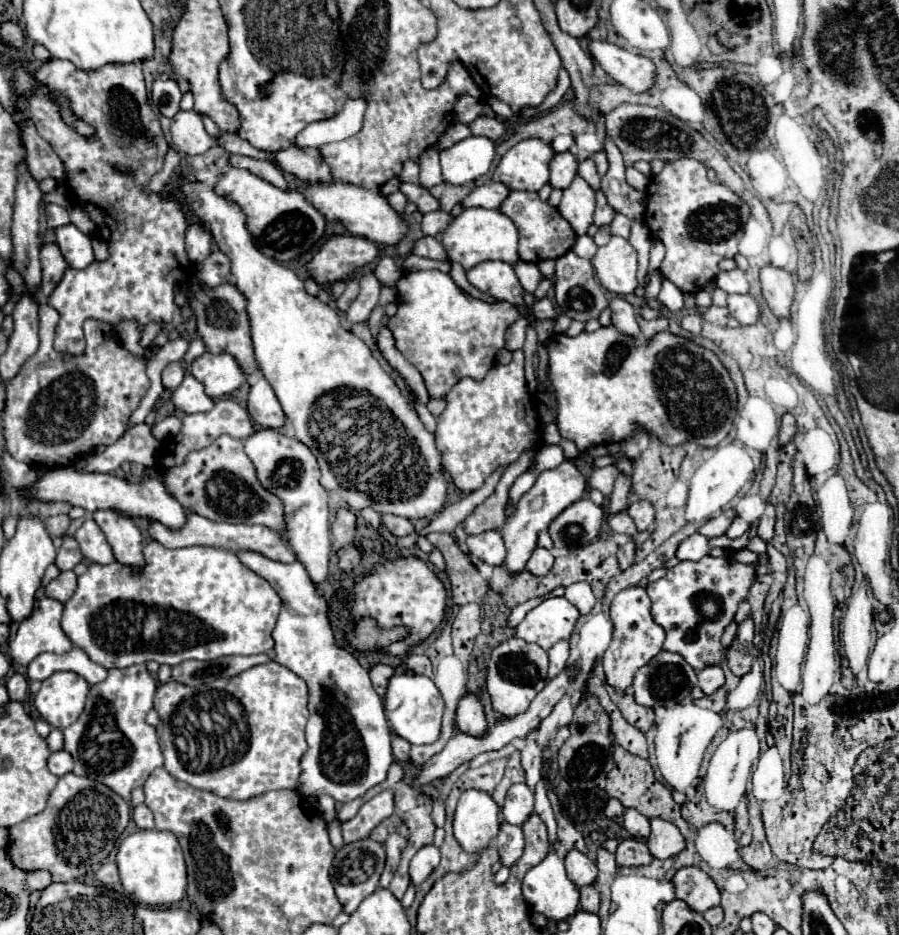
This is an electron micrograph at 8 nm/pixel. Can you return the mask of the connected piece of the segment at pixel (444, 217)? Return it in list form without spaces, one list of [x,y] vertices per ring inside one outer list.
[[[435,210],[435,212],[429,212],[423,216],[423,222],[421,222],[421,230],[423,234],[429,234],[429,236],[435,236],[439,232],[443,232],[449,224],[451,224],[453,216],[443,212],[443,210]]]

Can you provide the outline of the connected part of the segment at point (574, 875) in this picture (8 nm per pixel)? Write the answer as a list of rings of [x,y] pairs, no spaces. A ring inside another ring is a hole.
[[[569,852],[565,858],[567,878],[573,882],[573,886],[579,890],[583,886],[589,886],[597,878],[597,866],[593,860],[589,860],[585,854]]]

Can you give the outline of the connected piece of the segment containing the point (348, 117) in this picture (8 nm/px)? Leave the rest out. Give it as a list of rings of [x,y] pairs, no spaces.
[[[349,98],[349,102],[341,102],[339,114],[335,118],[311,122],[311,126],[307,126],[303,132],[299,132],[295,144],[299,148],[305,148],[305,146],[319,148],[323,144],[339,142],[339,140],[345,140],[345,138],[357,134],[363,124],[365,108],[367,108],[365,98]]]

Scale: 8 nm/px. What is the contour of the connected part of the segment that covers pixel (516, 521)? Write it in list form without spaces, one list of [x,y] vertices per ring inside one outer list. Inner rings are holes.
[[[565,460],[563,464],[559,464],[553,470],[545,470],[543,474],[539,474],[537,482],[533,484],[533,488],[523,494],[523,498],[517,502],[515,514],[511,514],[503,526],[503,542],[507,544],[507,556],[505,556],[505,568],[509,574],[521,574],[525,570],[527,560],[531,558],[533,550],[537,548],[537,536],[539,532],[547,530],[549,524],[573,502],[581,500],[585,492],[585,478],[581,476],[581,472],[577,470],[577,466],[569,460]]]

